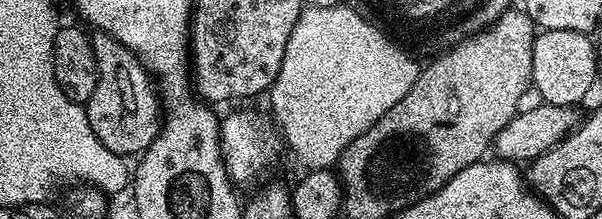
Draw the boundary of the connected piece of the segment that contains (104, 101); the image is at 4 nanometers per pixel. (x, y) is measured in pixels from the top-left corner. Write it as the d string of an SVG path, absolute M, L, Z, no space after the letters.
M96 33L91 40L98 81L86 104L90 129L94 129L98 141L102 141L110 153L139 156L151 145L162 126L162 103L153 76L141 65L140 58L114 37Z

